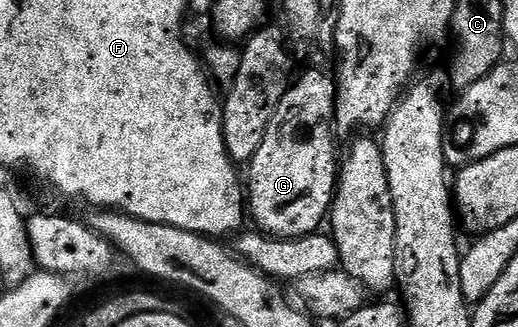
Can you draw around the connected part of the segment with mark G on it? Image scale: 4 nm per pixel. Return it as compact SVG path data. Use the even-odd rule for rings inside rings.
M307 69L303 74L296 76L290 82L285 91L285 95L281 99L281 103L277 103L277 111L273 111L273 119L269 119L269 127L265 131L265 139L261 139L261 147L257 147L257 155L253 155L253 159L249 162L251 169L251 182L246 182L245 197L249 202L249 213L255 216L255 221L260 230L266 233L268 237L308 237L310 233L320 232L323 220L327 217L327 212L331 209L331 229L330 236L333 238L337 251L339 252L339 265L342 272L348 273L350 277L355 279L357 283L372 294L383 293L387 288L395 285L395 216L393 215L393 195L389 191L389 179L385 171L385 163L383 162L383 150L380 142L375 141L374 136L359 135L355 142L347 149L347 154L343 157L343 166L339 169L339 186L335 189L335 78L329 72L322 73L319 69Z

